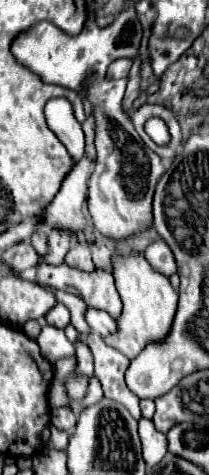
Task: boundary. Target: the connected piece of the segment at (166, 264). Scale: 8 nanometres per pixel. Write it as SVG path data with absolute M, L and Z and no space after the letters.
M155 240L151 246L147 246L145 250L145 256L149 260L149 264L159 270L161 274L165 276L171 276L173 272L177 272L177 264L175 264L175 258L173 258L173 252L171 248L167 246L165 240Z

